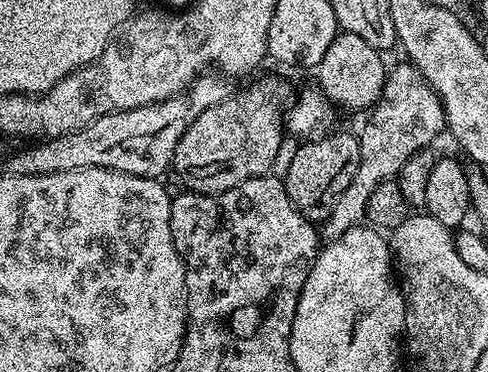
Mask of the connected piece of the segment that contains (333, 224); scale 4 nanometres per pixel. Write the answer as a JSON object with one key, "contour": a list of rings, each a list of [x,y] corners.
{"contour":[[[410,63],[402,64],[388,72],[379,102],[370,110],[371,122],[363,130],[358,130],[361,163],[357,163],[357,175],[353,175],[353,183],[345,187],[330,217],[322,222],[321,233],[327,241],[345,235],[345,231],[355,225],[364,224],[369,195],[373,195],[373,190],[380,183],[396,180],[401,167],[405,167],[406,160],[417,155],[417,151],[432,148],[439,132],[444,132],[447,116],[443,114],[441,99],[419,69]]]}

